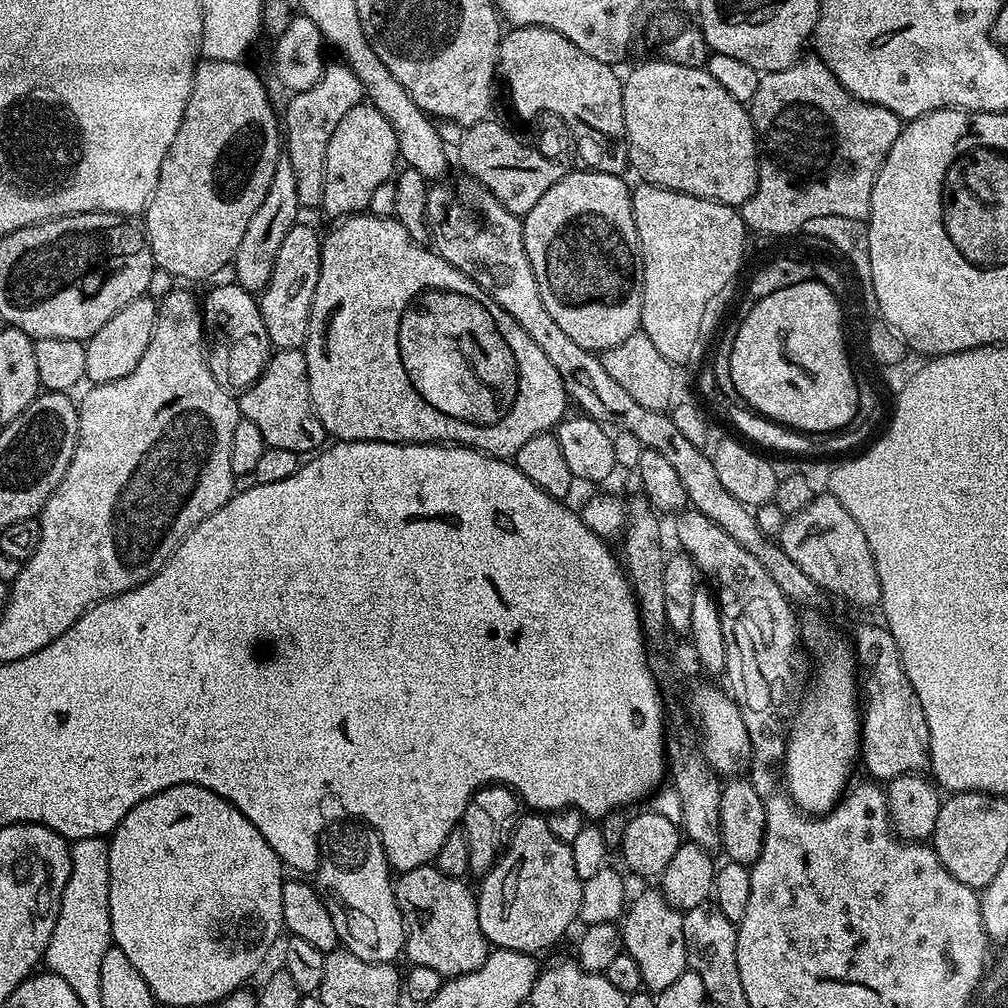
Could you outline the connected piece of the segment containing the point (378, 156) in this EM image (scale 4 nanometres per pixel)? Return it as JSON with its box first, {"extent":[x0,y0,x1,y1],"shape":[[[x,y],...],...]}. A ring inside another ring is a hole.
{"extent":[320,102,400,218],"shape":[[[371,102],[355,104],[346,118],[338,122],[334,134],[330,134],[330,146],[326,146],[326,182],[322,182],[320,203],[322,212],[335,218],[363,213],[375,188],[393,179],[399,160],[400,151],[394,126],[382,118],[382,114]]]}

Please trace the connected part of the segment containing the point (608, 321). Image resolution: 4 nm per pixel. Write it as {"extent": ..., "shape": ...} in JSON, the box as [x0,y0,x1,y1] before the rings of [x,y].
{"extent":[523,170,644,354],"shape":[[[575,170],[561,175],[534,210],[523,217],[524,245],[550,318],[587,352],[602,354],[618,342],[626,342],[640,328],[644,293],[644,259],[640,253],[638,230],[632,209],[632,188],[623,176]]]}

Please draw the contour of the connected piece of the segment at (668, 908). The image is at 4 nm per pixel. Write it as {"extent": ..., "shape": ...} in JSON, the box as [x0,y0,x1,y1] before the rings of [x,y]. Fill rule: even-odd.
{"extent":[618,887,689,994],"shape":[[[645,887],[644,892],[635,896],[627,905],[618,927],[624,939],[624,951],[634,958],[634,962],[638,962],[638,970],[642,970],[642,982],[647,991],[655,994],[666,990],[666,986],[671,986],[680,975],[689,971],[684,912],[668,903],[659,887]]]}

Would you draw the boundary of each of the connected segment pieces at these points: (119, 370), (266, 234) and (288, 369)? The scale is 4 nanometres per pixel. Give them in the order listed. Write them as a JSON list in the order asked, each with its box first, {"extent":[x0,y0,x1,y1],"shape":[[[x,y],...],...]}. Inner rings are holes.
[{"extent":[84,294,158,385],"shape":[[[145,294],[130,302],[130,306],[122,306],[122,310],[118,310],[118,314],[114,314],[114,318],[110,318],[110,322],[106,322],[106,326],[102,326],[102,330],[98,330],[84,344],[86,350],[84,375],[89,385],[105,384],[118,378],[126,378],[126,374],[130,374],[130,370],[134,370],[134,366],[142,362],[142,354],[146,354],[150,346],[150,338],[154,334],[158,315],[157,301],[155,299],[152,301],[150,297],[151,295]]]},{"extent":[234,158,302,294],"shape":[[[287,158],[276,163],[274,178],[270,178],[270,190],[266,190],[266,198],[262,198],[262,206],[254,210],[254,218],[250,218],[250,226],[246,226],[246,234],[242,234],[242,243],[238,245],[234,269],[235,283],[247,292],[259,294],[270,282],[270,274],[274,270],[274,262],[278,258],[278,250],[282,246],[282,238],[290,234],[290,230],[298,223],[296,216],[302,212],[298,198],[298,184],[294,182],[294,170]]]},{"extent":[238,348,326,454],"shape":[[[285,348],[269,355],[263,374],[249,388],[239,393],[238,403],[241,417],[258,426],[262,438],[270,448],[312,454],[325,447],[326,433],[312,408],[308,367],[301,349]]]}]

